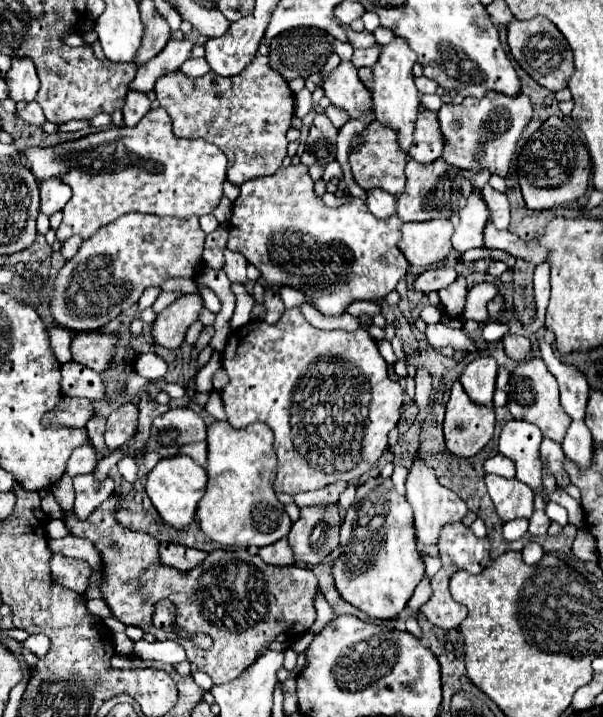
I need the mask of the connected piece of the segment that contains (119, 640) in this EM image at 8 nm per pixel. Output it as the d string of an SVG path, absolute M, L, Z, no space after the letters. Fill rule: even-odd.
M116 633L114 635L114 649L116 649L116 653L122 653L122 655L132 653L132 641L126 637L126 633Z

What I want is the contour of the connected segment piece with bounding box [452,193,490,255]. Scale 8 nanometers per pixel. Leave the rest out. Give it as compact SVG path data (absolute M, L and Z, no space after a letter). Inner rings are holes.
M474 193L468 199L466 207L458 213L458 217L460 217L460 225L456 227L456 233L452 237L454 251L462 255L466 249L484 247L482 227L490 221L490 215L488 215L488 207L482 203L478 193Z

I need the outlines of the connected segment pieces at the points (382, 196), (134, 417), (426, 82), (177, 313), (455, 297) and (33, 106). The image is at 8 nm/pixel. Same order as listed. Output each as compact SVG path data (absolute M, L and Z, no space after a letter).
M368 191L368 201L366 201L370 213L378 219L386 219L396 215L396 197L386 195L386 191Z
M125 403L111 412L107 418L105 443L110 451L124 445L137 431L138 409L132 403Z
M422 75L422 77L416 77L416 87L418 87L418 91L420 91L422 95L432 95L432 93L436 93L436 89L438 89L438 85L436 85L432 79L426 79L424 75Z
M182 295L172 305L168 305L154 321L152 335L156 343L160 343L166 349L178 349L184 341L184 335L188 327L198 321L198 313L202 309L202 295Z
M458 275L458 279L450 285L438 291L440 293L440 303L446 309L446 315L450 319L458 319L462 315L462 309L466 305L466 293L468 287L466 283L462 283L462 275Z
M36 101L28 103L28 105L26 105L18 115L20 115L26 123L30 123L30 125L38 125L38 127L42 127L42 125L46 123L44 111L42 111L42 107L40 107Z

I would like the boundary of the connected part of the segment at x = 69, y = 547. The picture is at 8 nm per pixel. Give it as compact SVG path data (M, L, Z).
M66 535L62 539L48 539L48 549L54 551L54 553L62 553L66 557L86 559L94 571L102 569L98 551L86 539L80 539L80 537L74 537L74 535Z

